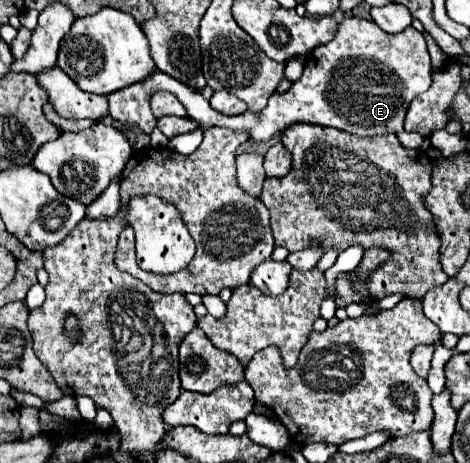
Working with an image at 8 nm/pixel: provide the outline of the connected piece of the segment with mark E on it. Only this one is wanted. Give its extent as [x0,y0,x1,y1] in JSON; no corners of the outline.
[107,17,431,145]

